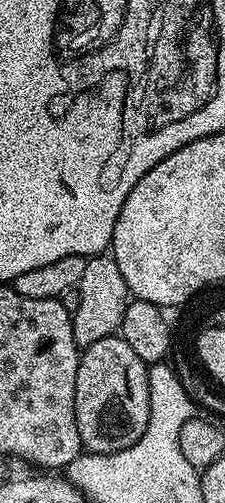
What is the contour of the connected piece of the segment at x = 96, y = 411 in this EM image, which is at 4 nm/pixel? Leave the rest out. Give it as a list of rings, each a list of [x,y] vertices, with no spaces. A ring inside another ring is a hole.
[[[120,334],[103,337],[103,341],[95,341],[95,345],[84,348],[77,360],[75,373],[75,425],[79,425],[82,448],[91,455],[119,453],[143,437],[148,420],[149,367],[139,353],[135,353],[135,349],[131,349],[131,345],[127,345]]]

